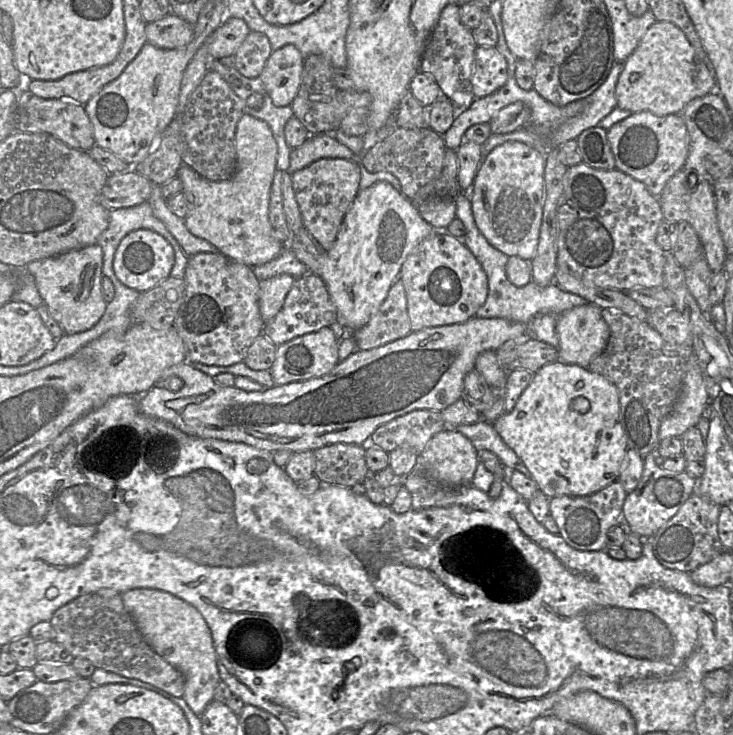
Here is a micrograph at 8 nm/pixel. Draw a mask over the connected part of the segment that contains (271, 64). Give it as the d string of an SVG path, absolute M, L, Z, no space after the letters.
M294 45L272 51L259 78L277 107L293 102L302 79L304 57Z

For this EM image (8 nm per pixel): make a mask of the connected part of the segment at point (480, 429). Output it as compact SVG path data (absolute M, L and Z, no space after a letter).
M483 419L467 425L460 425L456 431L466 436L475 449L488 450L495 454L501 461L502 466L508 471L519 471L528 478L532 478L531 473L516 455L516 453L503 441L492 423Z

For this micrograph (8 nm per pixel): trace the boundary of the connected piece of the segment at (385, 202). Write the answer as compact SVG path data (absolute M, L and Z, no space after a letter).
M379 181L359 191L333 246L316 260L316 275L325 283L348 331L355 331L370 320L399 277L406 258L433 232L435 229L422 218L416 203L390 183Z

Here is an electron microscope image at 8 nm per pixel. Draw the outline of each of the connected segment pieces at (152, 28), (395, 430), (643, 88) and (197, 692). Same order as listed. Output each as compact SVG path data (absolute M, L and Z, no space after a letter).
M174 13L147 23L147 42L161 49L176 49L188 46L194 35L194 25Z
M414 410L379 426L371 435L369 445L387 453L408 447L421 454L431 438L444 429L440 411Z
M656 21L623 63L616 85L617 107L632 113L650 111L657 116L680 114L691 100L717 89L712 67L675 24Z
M136 588L121 594L125 609L135 621L149 646L169 664L178 669L185 679L184 700L192 711L200 716L214 700L214 691L220 676L211 631L199 611L184 600L157 589Z

